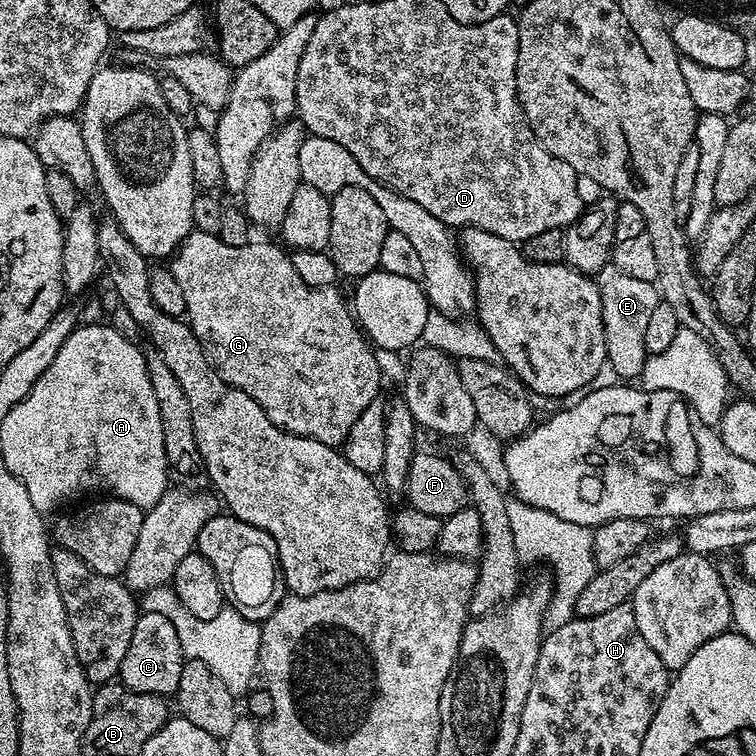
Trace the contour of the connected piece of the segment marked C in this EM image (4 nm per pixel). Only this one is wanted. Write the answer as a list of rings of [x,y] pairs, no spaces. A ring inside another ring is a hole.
[[[140,614],[136,617],[134,638],[130,638],[126,658],[122,658],[118,680],[138,694],[168,698],[178,690],[185,663],[186,657],[178,642],[178,630],[174,630],[174,622],[155,614]]]

